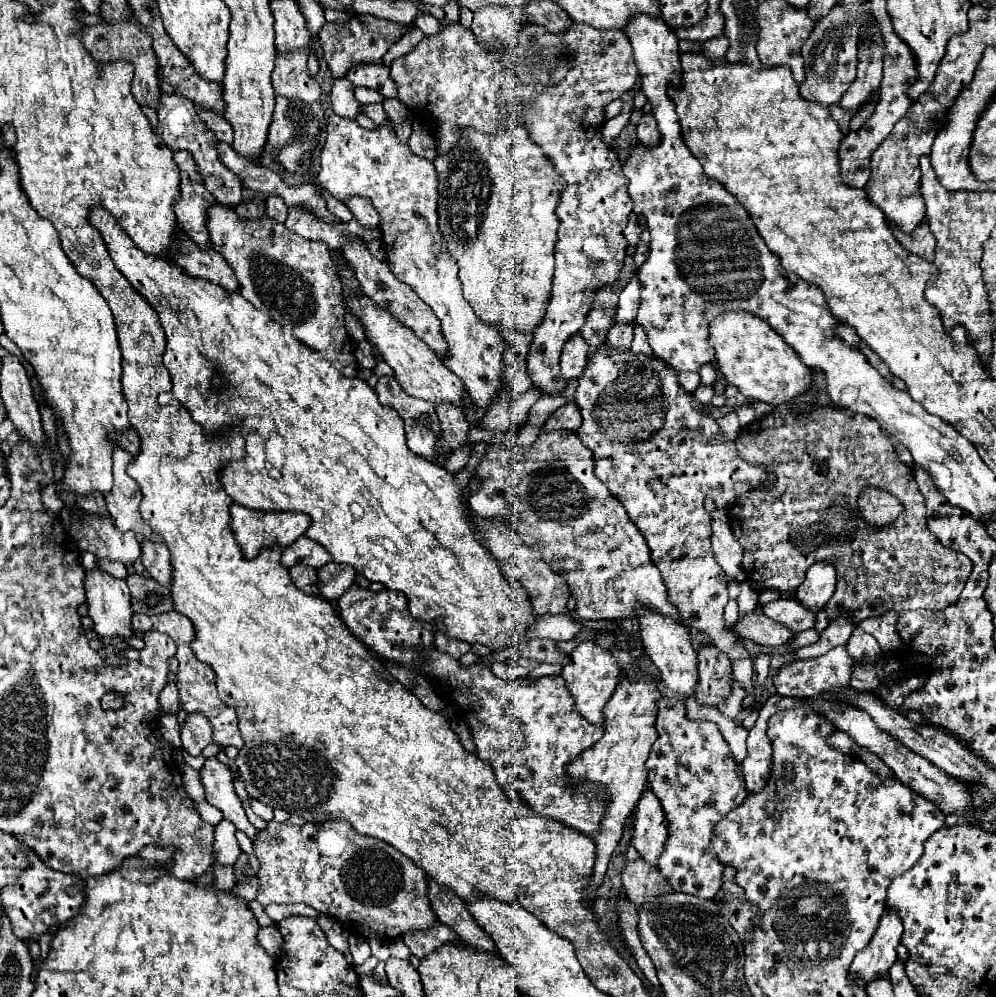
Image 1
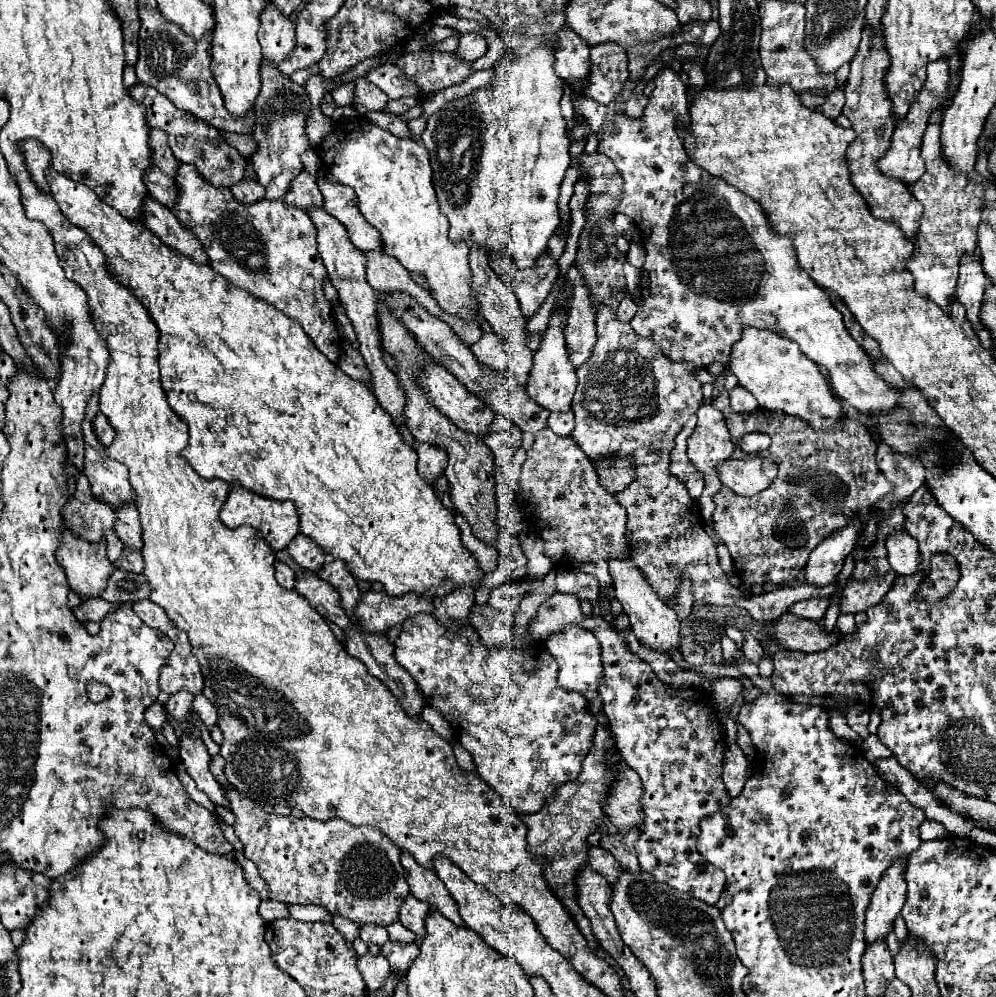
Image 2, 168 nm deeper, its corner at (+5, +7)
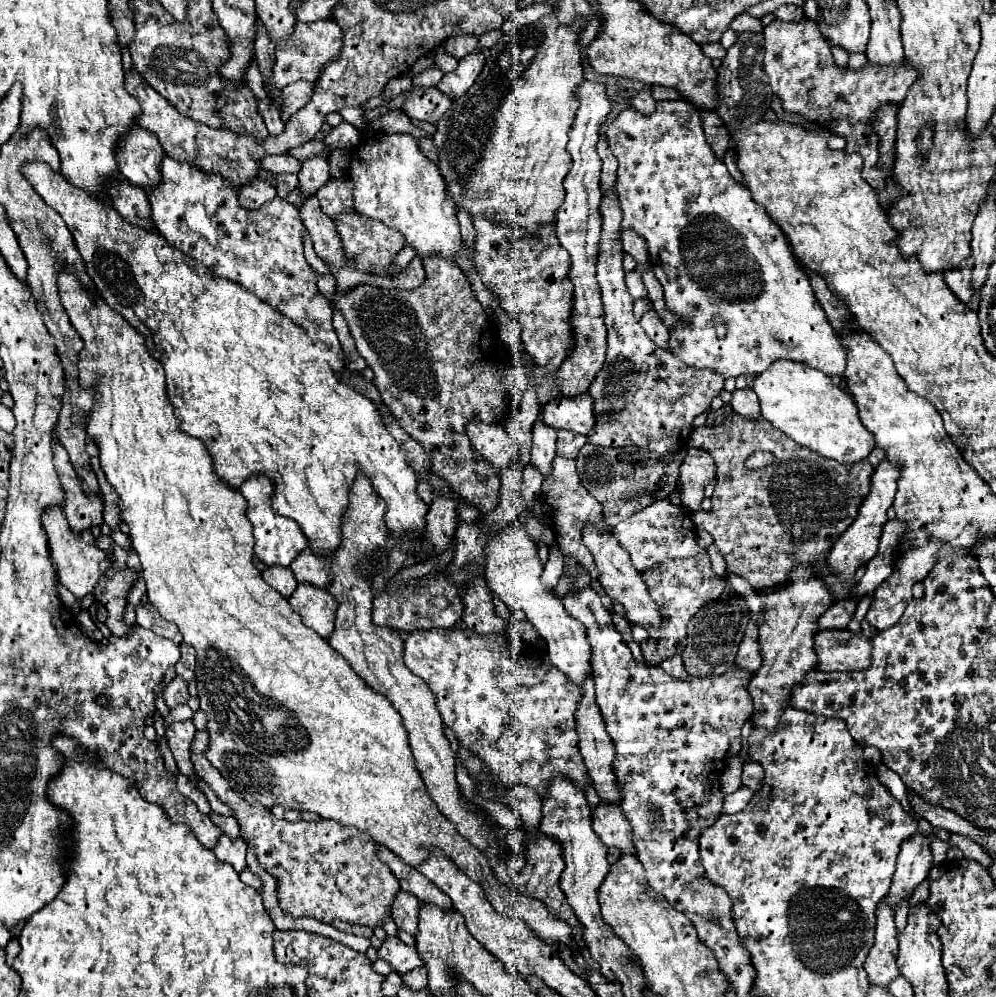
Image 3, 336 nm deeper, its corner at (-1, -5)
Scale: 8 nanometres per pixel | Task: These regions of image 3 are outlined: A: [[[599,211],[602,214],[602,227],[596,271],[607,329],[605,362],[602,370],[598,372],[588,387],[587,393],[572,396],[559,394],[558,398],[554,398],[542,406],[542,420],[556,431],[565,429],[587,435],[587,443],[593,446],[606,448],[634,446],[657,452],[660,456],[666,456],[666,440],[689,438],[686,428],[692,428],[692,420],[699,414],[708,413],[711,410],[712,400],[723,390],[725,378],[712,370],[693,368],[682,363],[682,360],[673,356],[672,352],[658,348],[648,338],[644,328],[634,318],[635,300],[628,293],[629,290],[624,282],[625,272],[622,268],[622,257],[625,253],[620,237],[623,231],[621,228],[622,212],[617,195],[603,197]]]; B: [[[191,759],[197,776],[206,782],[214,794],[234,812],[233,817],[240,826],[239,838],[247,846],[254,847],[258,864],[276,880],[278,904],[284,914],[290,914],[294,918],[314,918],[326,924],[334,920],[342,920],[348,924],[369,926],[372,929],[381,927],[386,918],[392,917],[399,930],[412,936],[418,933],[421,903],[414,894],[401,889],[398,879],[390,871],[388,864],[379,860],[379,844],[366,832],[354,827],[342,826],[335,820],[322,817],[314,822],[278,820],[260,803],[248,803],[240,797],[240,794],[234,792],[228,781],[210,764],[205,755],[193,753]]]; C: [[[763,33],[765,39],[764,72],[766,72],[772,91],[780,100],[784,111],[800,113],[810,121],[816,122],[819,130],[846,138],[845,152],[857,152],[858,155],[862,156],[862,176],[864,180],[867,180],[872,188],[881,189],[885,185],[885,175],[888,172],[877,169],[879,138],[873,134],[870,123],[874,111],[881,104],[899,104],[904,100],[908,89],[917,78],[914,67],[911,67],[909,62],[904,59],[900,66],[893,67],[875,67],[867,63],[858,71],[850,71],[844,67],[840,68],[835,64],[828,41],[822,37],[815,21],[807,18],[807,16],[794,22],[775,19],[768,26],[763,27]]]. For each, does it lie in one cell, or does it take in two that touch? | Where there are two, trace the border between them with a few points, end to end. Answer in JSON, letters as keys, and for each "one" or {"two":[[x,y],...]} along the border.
{"A":{"two":[[587,392],[592,402],[594,417],[593,426],[589,430],[588,435]]},"B":{"two":[[400,888],[394,895],[390,905],[391,916]]},"C":"one"}

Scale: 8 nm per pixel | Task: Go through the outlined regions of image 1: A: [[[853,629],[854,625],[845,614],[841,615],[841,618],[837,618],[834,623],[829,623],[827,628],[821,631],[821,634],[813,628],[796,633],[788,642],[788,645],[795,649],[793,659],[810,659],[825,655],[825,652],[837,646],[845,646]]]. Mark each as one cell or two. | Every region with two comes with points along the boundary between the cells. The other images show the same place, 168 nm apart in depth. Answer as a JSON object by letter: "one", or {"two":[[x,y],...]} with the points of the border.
{"A":{"two":[[821,634],[815,642],[795,649]]}}

